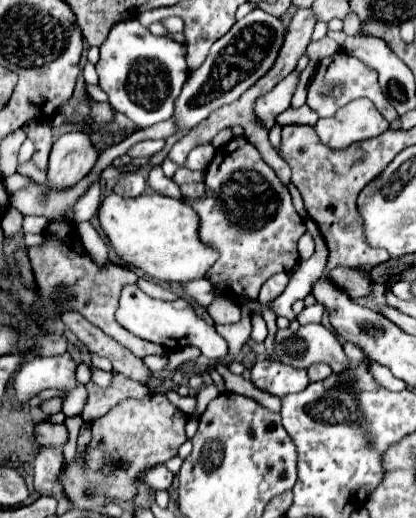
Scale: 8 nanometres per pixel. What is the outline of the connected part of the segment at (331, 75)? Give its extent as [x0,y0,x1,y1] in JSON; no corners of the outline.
[307,52,399,122]

